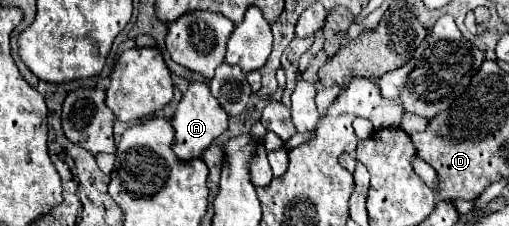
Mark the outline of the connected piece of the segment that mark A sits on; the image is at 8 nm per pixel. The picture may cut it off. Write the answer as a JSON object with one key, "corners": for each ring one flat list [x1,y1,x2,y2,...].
{"corners":[[190,83,188,91,184,93,172,117,172,125,176,129,176,137,172,145,174,153,180,159,194,159,194,157,202,157,202,153,228,129,228,115,218,105,216,97,210,93,210,87,206,83]]}

